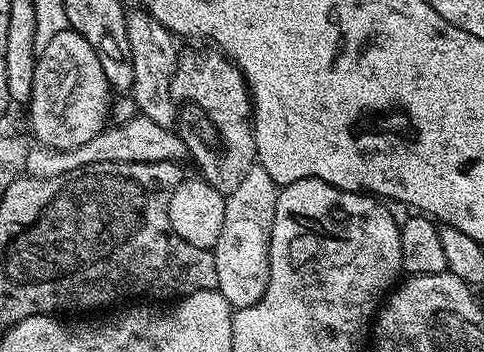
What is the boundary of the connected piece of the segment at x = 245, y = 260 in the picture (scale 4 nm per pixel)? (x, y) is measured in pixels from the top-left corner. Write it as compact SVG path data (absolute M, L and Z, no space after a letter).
M259 166L243 174L243 182L233 193L225 196L223 230L219 230L219 242L211 249L215 258L215 274L219 274L216 291L227 298L233 309L246 308L261 300L269 281L269 235L275 222L275 202L279 186Z

